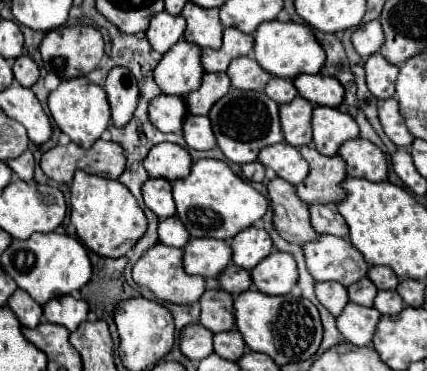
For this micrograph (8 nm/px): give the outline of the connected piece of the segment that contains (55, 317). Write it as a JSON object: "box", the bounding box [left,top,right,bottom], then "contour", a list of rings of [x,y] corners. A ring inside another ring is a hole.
{"box":[43,296,89,330],"contour":[[[59,296],[55,300],[49,300],[47,306],[43,306],[43,316],[51,324],[61,324],[67,330],[77,330],[81,322],[85,322],[89,312],[89,304],[75,296]]]}

